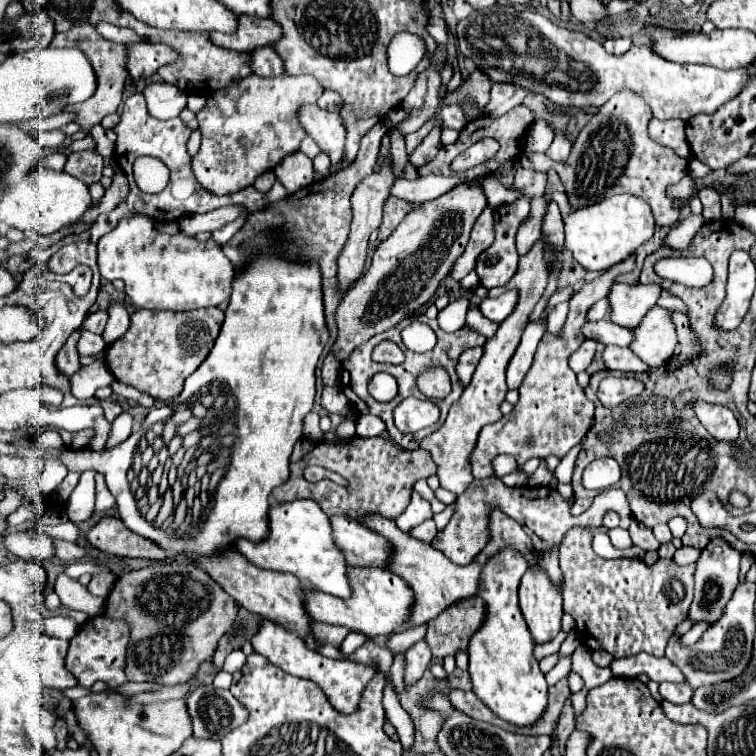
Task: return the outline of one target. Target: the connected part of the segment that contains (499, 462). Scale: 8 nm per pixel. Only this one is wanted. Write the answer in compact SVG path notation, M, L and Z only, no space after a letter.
M499 455L493 461L493 467L495 467L497 477L503 477L503 475L509 475L509 473L513 473L517 469L517 461L511 455Z

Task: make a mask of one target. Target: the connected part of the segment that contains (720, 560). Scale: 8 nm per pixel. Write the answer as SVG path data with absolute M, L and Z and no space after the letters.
M721 539L711 541L703 549L703 553L697 561L697 571L695 571L695 599L693 599L691 609L689 609L689 619L693 623L707 621L709 625L713 625L715 621L719 621L727 601L731 599L735 587L739 585L739 559L741 559L741 553L731 549Z

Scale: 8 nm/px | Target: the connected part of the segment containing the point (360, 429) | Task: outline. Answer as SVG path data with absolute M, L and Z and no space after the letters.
M370 413L358 418L356 422L356 434L359 437L375 437L381 435L385 431L383 421Z

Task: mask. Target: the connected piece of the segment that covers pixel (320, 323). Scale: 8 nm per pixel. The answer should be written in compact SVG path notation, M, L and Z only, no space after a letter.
M259 251L259 257L253 257L251 265L247 263L245 269L233 279L233 293L225 311L221 333L207 359L185 380L183 391L178 396L178 402L185 402L202 389L205 381L208 381L208 385L219 381L229 389L236 403L237 437L231 449L231 463L215 491L213 509L189 537L169 537L163 529L155 529L151 523L145 523L127 478L143 437L143 429L166 422L173 414L172 407L151 409L141 429L113 449L65 449L57 459L75 473L89 469L101 471L109 491L117 499L117 511L123 523L131 531L155 541L173 555L213 555L233 549L235 541L239 539L261 541L267 537L267 509L271 507L269 497L273 489L283 485L283 481L289 477L289 457L293 445L303 435L303 417L313 407L315 367L327 341L329 331L323 317L319 267L315 263L293 265L289 261L281 261L277 255Z

